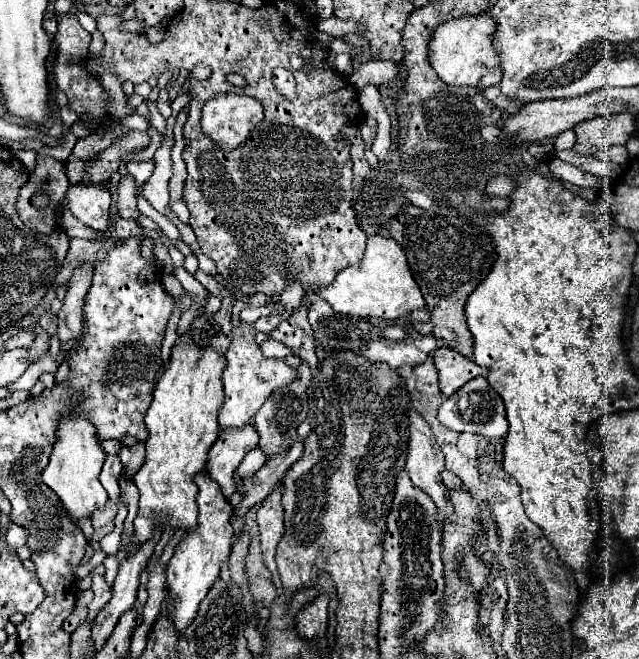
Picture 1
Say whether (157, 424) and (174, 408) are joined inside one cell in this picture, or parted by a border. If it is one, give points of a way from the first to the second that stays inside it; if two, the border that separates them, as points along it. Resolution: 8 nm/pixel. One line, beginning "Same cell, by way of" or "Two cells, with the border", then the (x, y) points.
Same cell, by way of (153, 414)

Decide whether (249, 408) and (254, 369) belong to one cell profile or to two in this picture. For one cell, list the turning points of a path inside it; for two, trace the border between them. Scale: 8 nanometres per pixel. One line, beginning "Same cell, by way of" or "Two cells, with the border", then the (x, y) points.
Same cell, by way of (245, 385)

